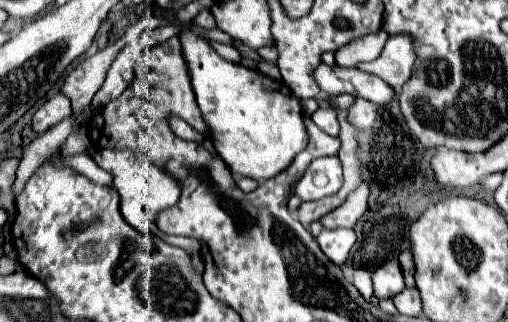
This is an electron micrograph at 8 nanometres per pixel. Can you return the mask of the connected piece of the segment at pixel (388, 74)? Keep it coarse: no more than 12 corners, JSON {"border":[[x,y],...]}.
{"border":[[409,35],[389,37],[383,53],[361,71],[395,91],[411,77],[415,51]]}

